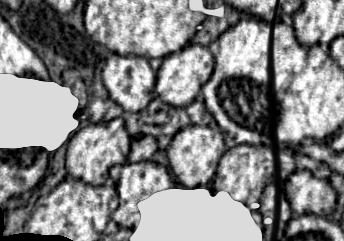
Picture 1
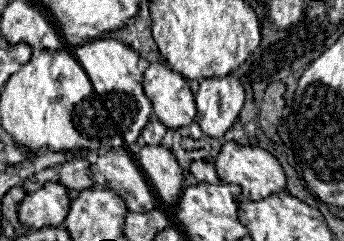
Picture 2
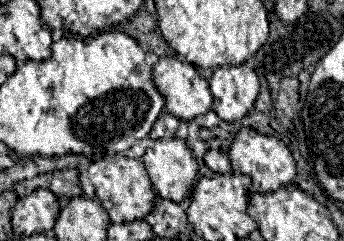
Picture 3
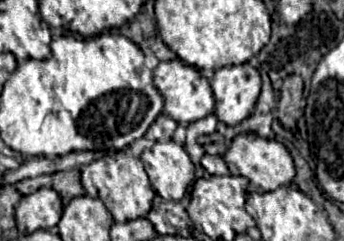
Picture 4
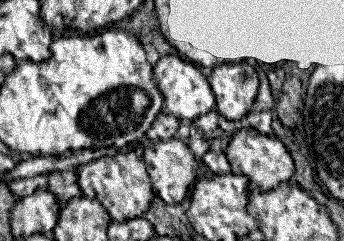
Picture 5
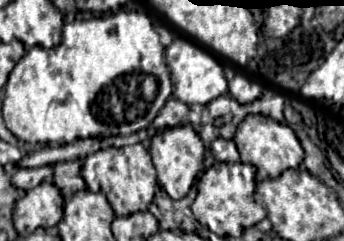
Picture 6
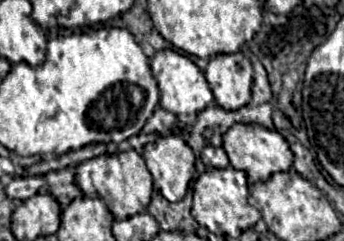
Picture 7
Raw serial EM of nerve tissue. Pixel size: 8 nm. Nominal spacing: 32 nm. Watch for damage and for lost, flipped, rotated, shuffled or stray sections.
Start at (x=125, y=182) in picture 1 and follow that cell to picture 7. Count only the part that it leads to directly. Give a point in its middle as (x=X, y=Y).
(x=221, y=196)

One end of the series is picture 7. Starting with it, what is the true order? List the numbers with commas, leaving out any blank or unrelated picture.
7, 6, 5, 4, 3, 2, 1

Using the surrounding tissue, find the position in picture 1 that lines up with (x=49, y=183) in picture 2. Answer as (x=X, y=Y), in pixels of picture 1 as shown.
(x=305, y=172)

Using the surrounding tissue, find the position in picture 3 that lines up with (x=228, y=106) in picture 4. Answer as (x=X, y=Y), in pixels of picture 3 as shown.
(x=227, y=104)

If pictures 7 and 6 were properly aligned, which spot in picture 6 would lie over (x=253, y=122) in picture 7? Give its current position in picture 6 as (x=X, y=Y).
(x=266, y=115)

